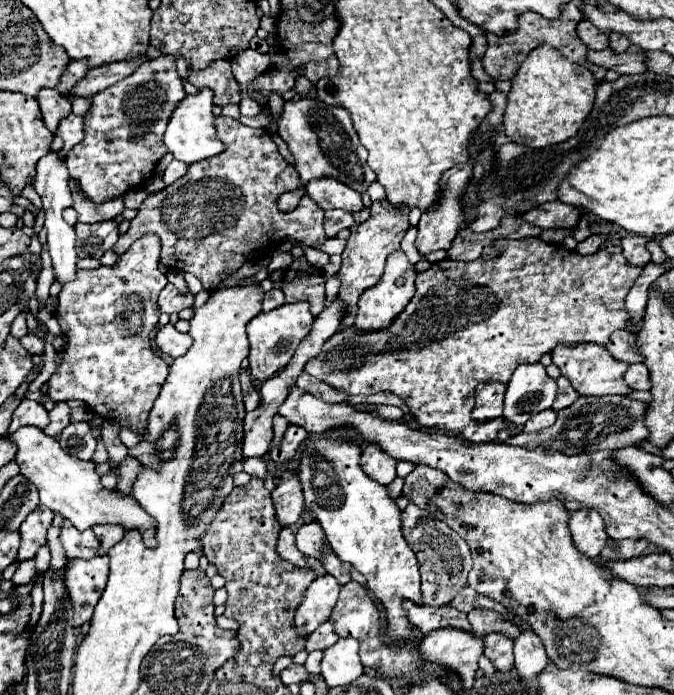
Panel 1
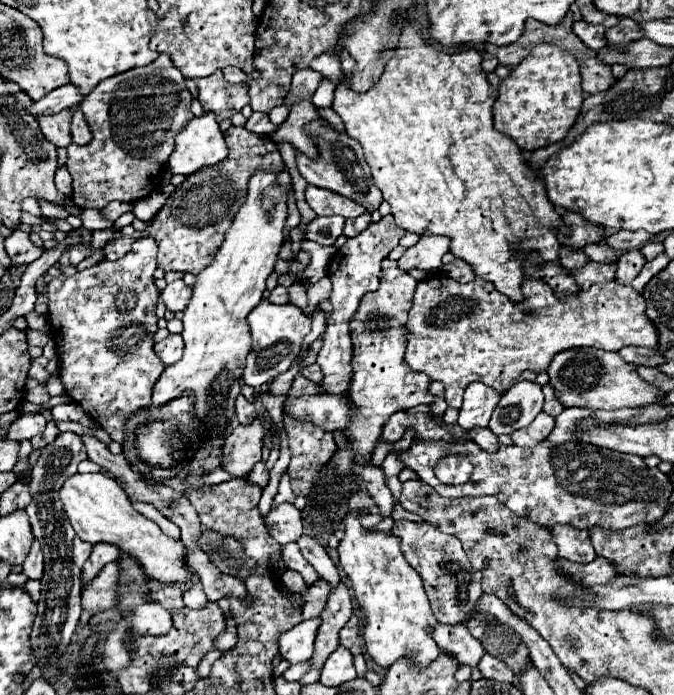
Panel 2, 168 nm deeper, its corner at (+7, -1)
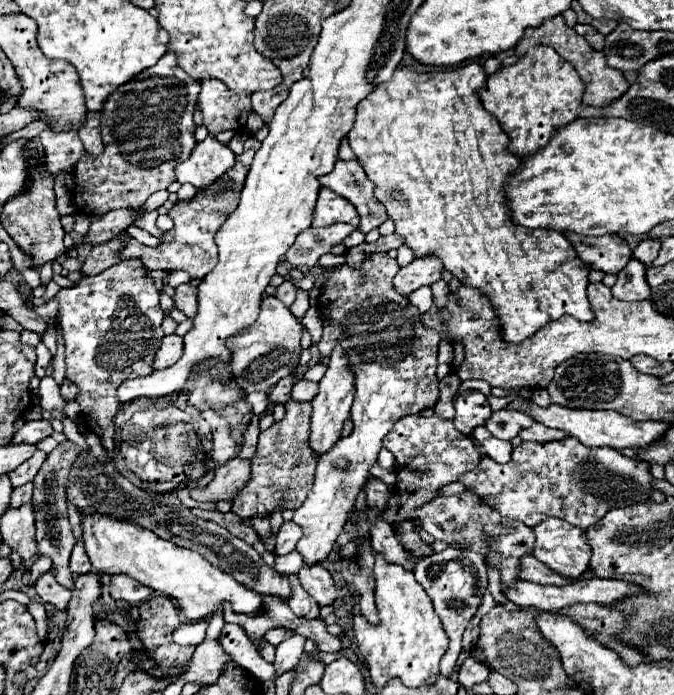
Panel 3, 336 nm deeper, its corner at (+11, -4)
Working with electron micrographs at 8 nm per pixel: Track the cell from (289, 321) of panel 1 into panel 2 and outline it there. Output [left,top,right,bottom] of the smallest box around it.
[243,299,311,387]

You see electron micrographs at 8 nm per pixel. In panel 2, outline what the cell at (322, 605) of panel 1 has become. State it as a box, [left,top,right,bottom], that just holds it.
[279,619,321,665]

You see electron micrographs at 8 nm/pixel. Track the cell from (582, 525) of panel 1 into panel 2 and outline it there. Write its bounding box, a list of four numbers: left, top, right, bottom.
[551,525,597,563]

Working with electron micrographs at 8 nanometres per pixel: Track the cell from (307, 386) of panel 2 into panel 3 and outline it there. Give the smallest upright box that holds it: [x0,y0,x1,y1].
[291,380,315,402]

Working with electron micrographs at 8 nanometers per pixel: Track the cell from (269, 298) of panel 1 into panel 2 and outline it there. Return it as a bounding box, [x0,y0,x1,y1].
[269,285,289,305]

